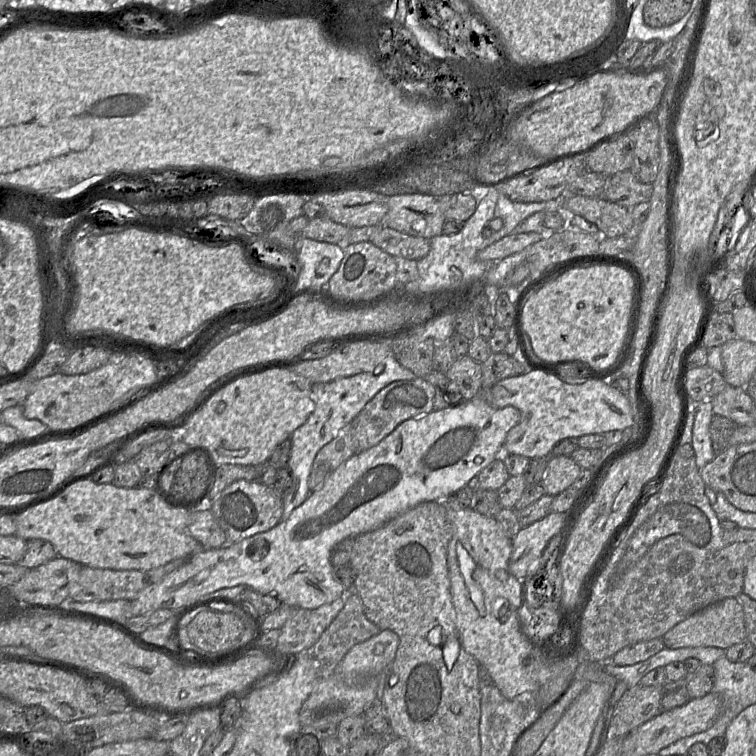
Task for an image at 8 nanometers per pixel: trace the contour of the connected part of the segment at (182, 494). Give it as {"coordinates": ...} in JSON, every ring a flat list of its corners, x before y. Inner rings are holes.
{"coordinates":[[190,448,181,459,174,460,164,472,160,481,161,493,178,507,192,508,197,505,211,483,212,460,209,454,200,448]]}

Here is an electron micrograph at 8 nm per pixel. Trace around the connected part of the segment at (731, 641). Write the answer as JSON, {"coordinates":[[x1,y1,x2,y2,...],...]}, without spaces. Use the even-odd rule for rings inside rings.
{"coordinates":[[736,598,713,603,675,625,662,637,665,648,717,647,723,650,746,640,743,606]]}

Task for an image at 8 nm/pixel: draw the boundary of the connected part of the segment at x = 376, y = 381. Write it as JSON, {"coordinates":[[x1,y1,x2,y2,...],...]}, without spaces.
{"coordinates":[[388,355,373,372,364,372,354,376,339,378,327,383,312,384,315,409,306,422,291,435,291,452,287,468,292,476,291,488,282,496,282,520,288,519,292,511,309,496,309,476,313,461,319,450,332,441,346,425,352,423,365,405,385,386,398,380,411,380,415,374,403,367,394,355]]}

